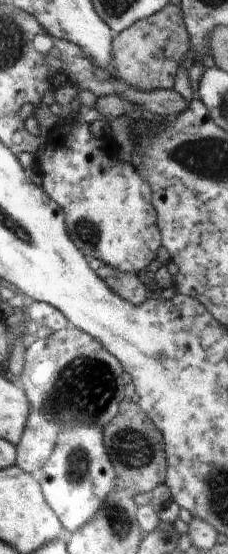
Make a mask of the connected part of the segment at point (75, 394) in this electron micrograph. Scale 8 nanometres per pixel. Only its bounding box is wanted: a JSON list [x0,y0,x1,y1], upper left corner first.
[16,325,125,475]

